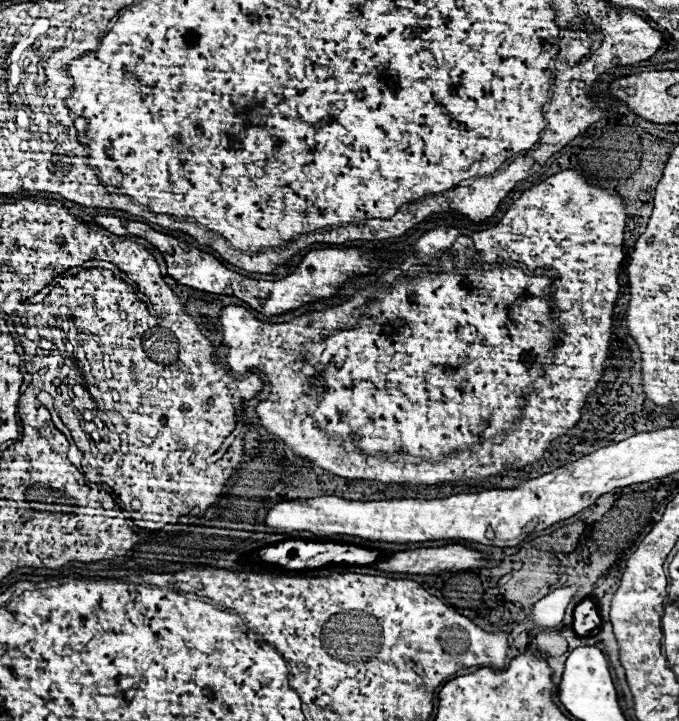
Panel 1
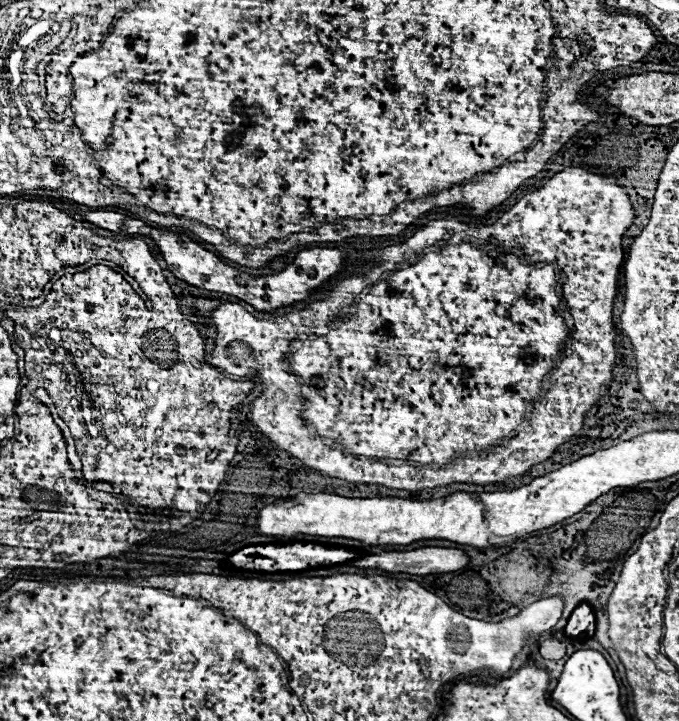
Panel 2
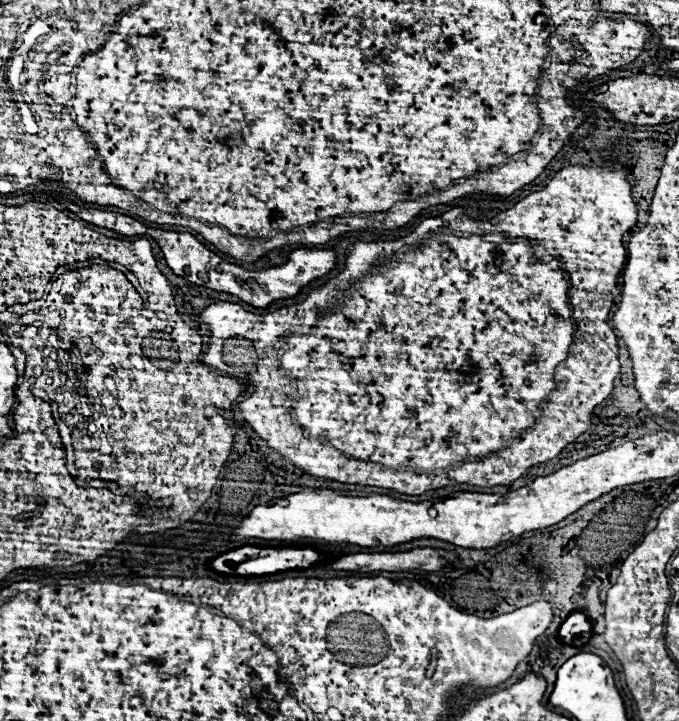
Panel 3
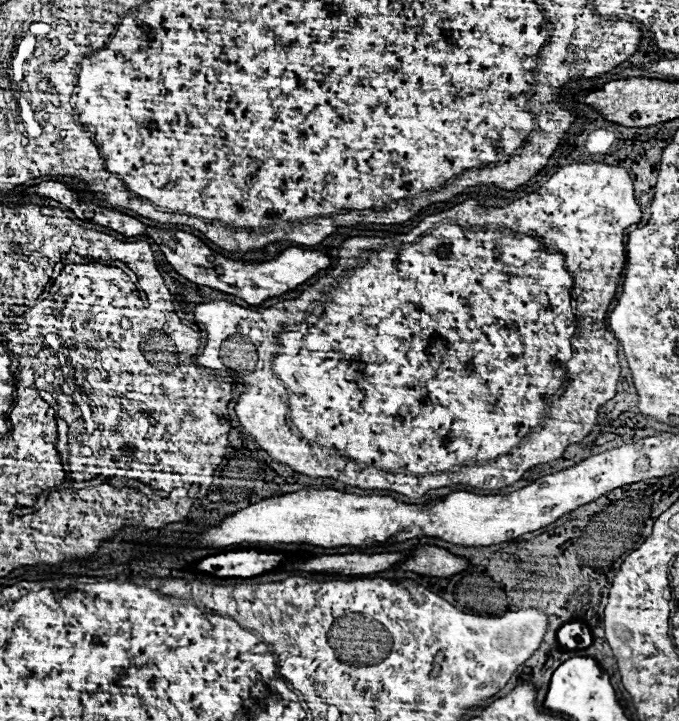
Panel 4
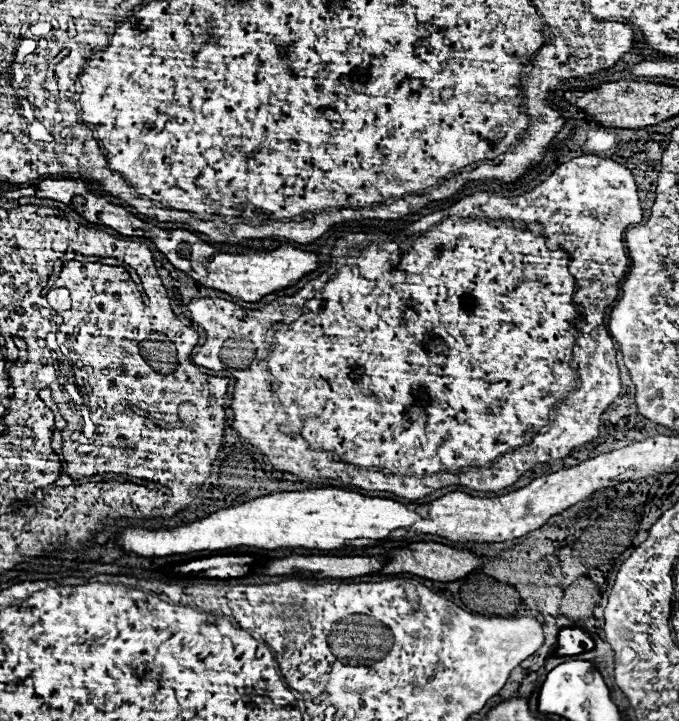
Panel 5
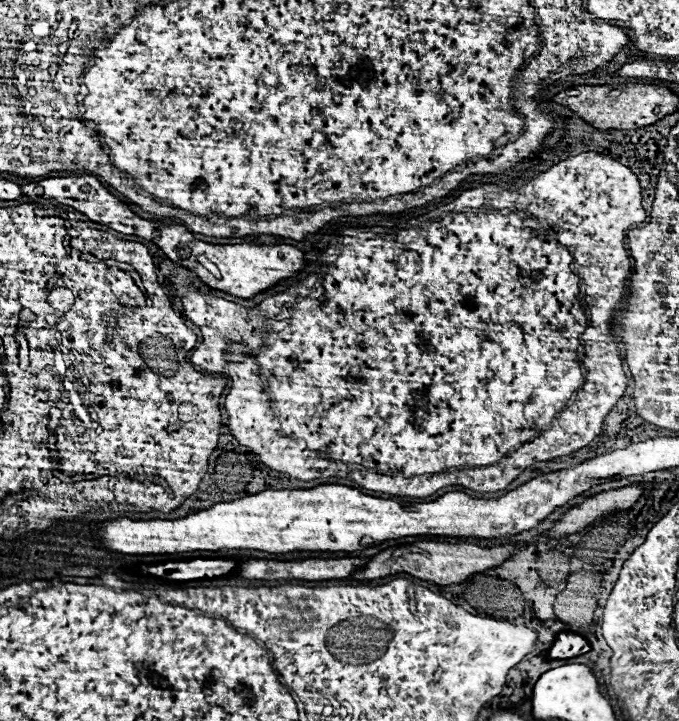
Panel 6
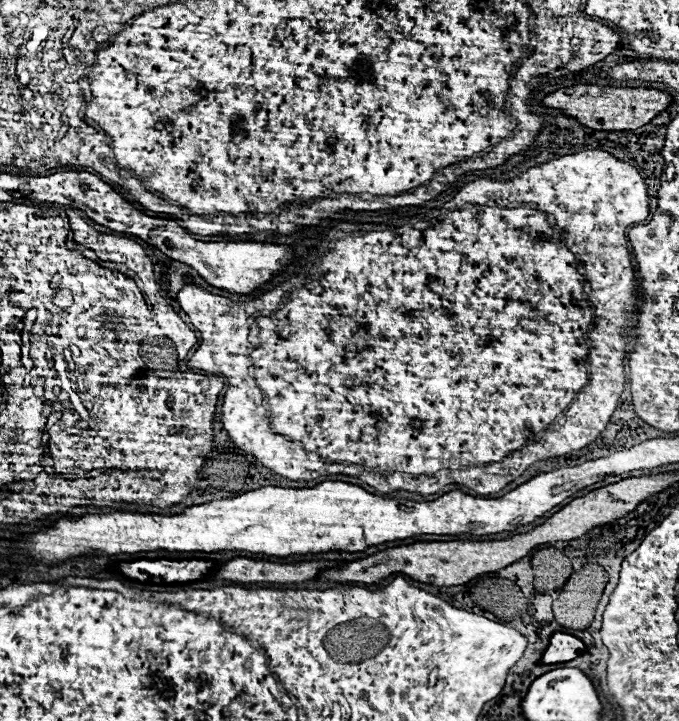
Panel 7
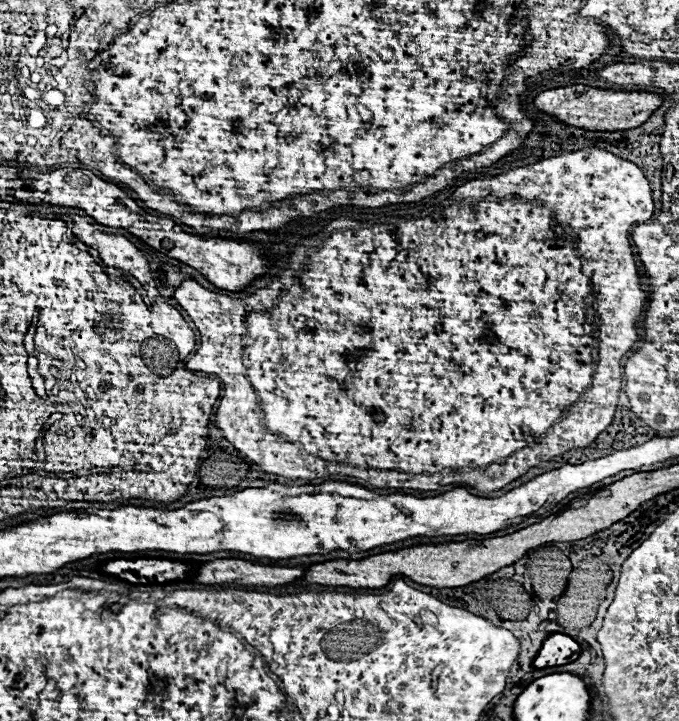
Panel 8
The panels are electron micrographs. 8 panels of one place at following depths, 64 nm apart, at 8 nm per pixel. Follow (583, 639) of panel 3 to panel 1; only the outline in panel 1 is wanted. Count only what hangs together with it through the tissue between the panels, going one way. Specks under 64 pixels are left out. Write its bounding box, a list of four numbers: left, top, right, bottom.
[572,598,600,636]

